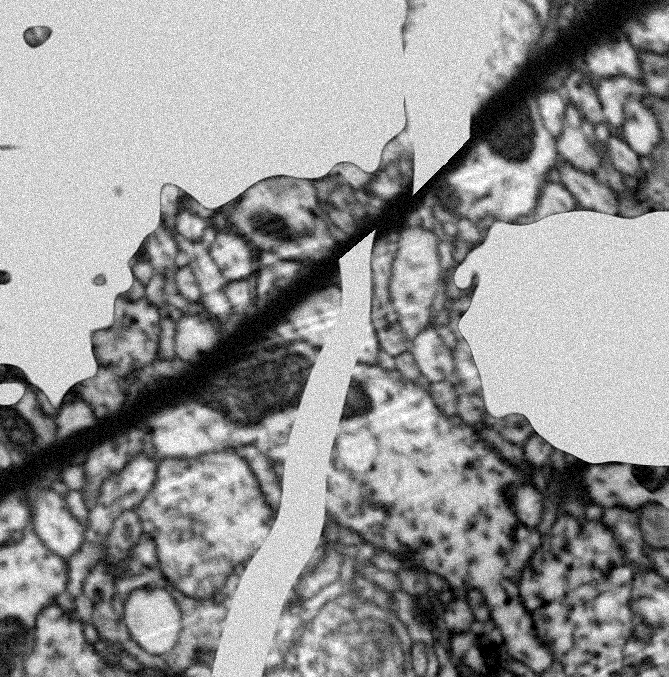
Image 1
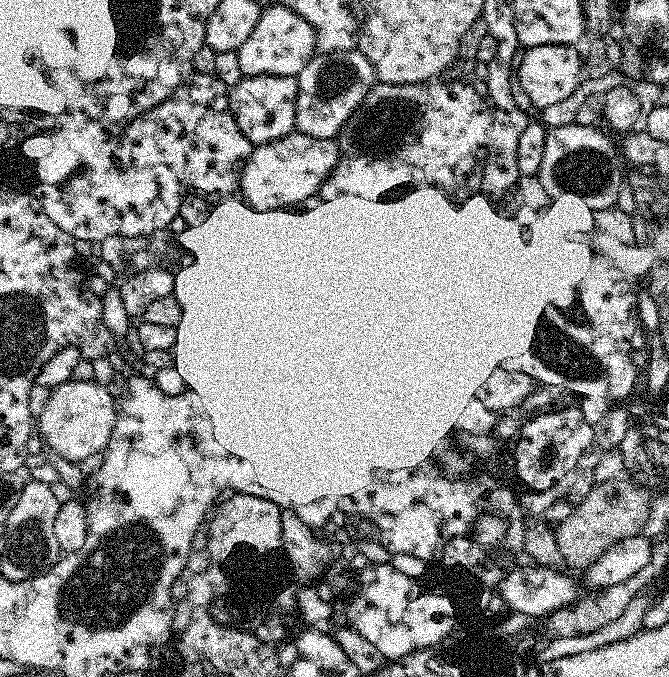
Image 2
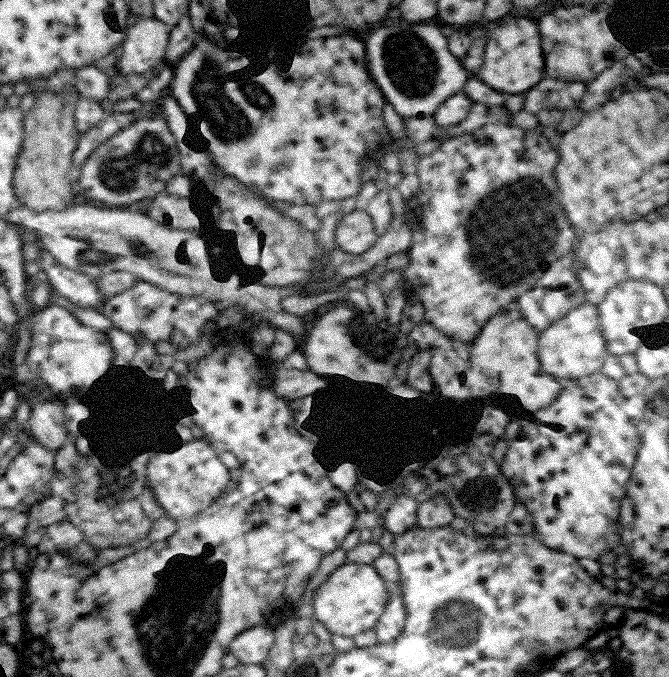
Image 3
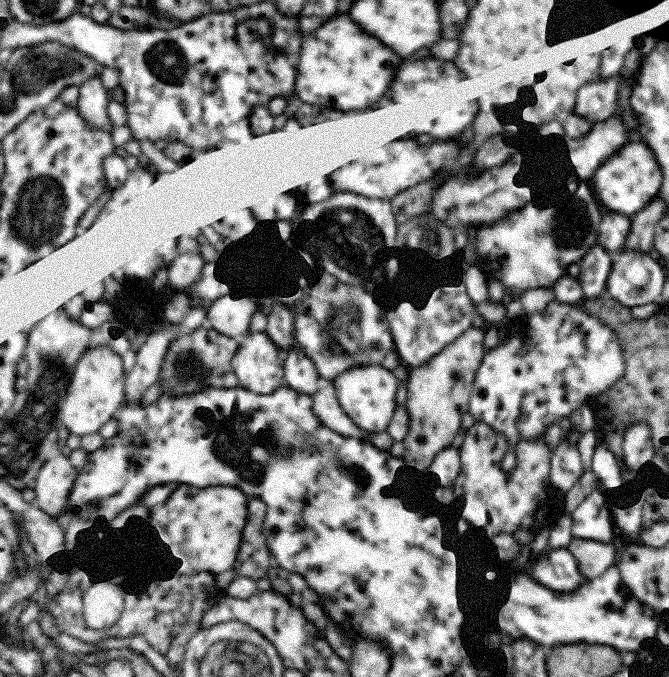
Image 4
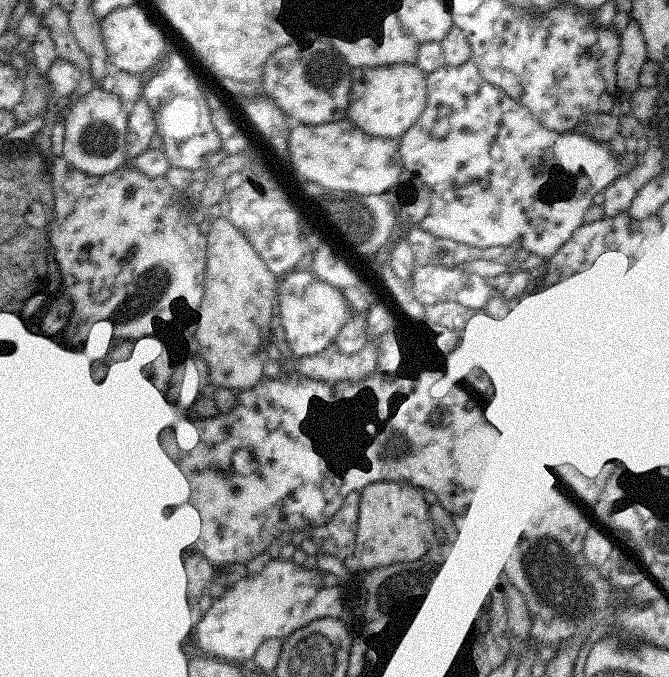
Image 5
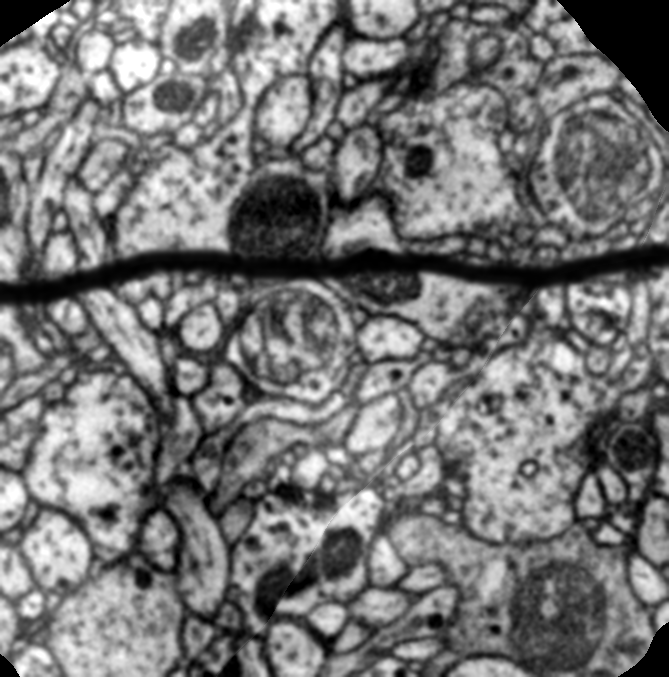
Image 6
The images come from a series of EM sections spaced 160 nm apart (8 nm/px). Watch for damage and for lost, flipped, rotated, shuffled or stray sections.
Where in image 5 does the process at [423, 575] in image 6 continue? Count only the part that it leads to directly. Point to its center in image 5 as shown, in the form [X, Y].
[142, 124]

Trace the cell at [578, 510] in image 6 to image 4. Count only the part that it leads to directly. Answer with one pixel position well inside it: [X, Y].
[590, 519]

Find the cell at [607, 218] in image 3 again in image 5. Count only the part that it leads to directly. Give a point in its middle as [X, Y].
[234, 0]

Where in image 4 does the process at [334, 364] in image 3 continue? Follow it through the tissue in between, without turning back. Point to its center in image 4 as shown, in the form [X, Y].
[366, 394]

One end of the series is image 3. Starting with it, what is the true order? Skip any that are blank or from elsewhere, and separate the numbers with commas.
3, 2, 5, 4, 1, 6

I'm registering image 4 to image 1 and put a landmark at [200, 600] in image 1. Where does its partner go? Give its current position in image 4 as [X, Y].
[151, 600]

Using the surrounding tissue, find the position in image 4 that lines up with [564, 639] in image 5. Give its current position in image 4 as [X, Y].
[32, 558]

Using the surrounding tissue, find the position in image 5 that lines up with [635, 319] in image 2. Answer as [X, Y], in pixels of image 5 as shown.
[46, 289]

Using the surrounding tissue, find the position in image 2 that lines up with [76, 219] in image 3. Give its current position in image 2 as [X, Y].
[503, 522]

